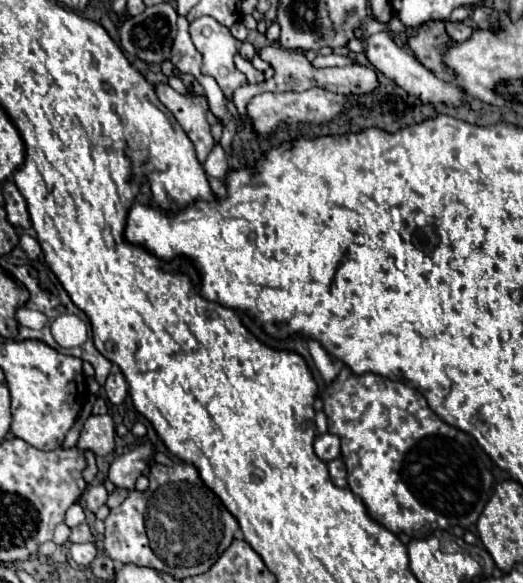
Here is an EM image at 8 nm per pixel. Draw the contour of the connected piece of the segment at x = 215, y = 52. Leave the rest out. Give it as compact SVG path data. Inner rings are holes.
M202 16L190 22L190 36L194 46L204 56L202 74L212 76L222 88L224 96L230 100L230 92L246 84L246 76L232 62L242 42L210 16Z

